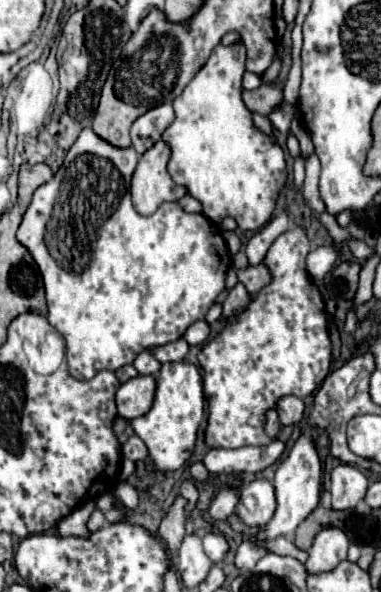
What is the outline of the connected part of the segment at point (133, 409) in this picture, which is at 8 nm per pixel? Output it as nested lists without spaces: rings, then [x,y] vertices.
[[[154,376],[130,378],[116,392],[118,414],[126,420],[146,414],[152,406],[154,392],[156,392],[156,378]]]

